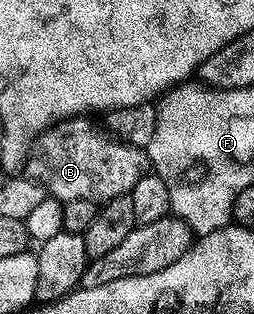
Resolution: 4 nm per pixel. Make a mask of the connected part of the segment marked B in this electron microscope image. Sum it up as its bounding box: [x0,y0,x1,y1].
[25,119,150,203]

